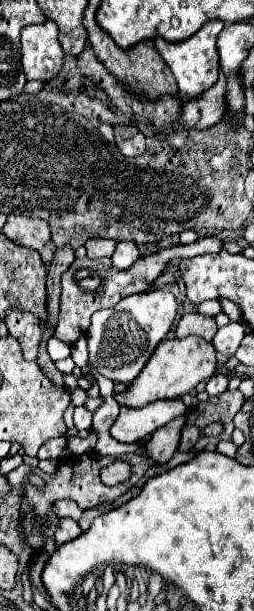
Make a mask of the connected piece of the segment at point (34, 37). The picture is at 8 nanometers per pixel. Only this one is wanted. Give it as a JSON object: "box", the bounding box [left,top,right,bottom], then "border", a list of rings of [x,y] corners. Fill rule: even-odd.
{"box":[22,21,64,83],"border":[[[54,21],[28,25],[22,29],[22,65],[26,81],[50,83],[64,65],[64,51],[58,43],[58,27]]]}

